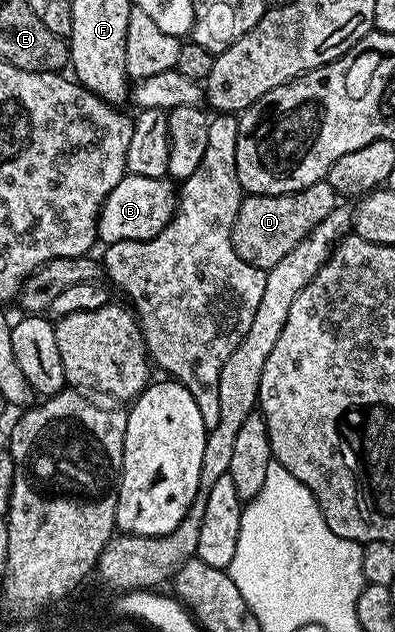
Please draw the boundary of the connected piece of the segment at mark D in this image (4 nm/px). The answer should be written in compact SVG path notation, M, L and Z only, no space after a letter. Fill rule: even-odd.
M327 179L281 196L245 195L234 218L232 249L238 258L250 262L250 266L270 269L282 262L282 258L286 258L286 254L290 254L290 250L294 250L294 246L298 246L298 242L302 242L302 238L306 238L310 230L314 230L314 226L318 226L318 222L322 222L322 218L326 218L326 214L333 212L336 207L338 197Z

